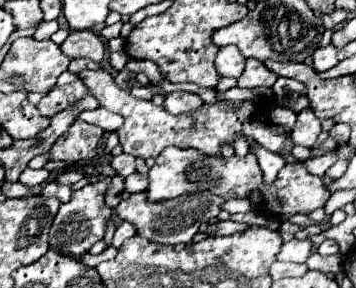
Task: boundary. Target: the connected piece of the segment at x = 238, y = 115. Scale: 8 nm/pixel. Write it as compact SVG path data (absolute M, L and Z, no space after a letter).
M104 69L98 71L82 71L78 73L78 79L90 89L90 93L98 99L98 103L114 113L120 113L124 117L124 125L118 129L120 135L120 145L124 153L130 153L134 157L158 157L164 147L194 147L204 155L218 155L220 145L224 141L234 141L234 135L242 133L242 123L250 119L252 109L256 107L254 101L242 101L242 103L232 103L232 101L220 101L216 105L204 105L198 111L184 113L184 115L170 115L166 113L164 107L156 107L152 101L142 101L136 99L134 95L122 91L112 75Z

